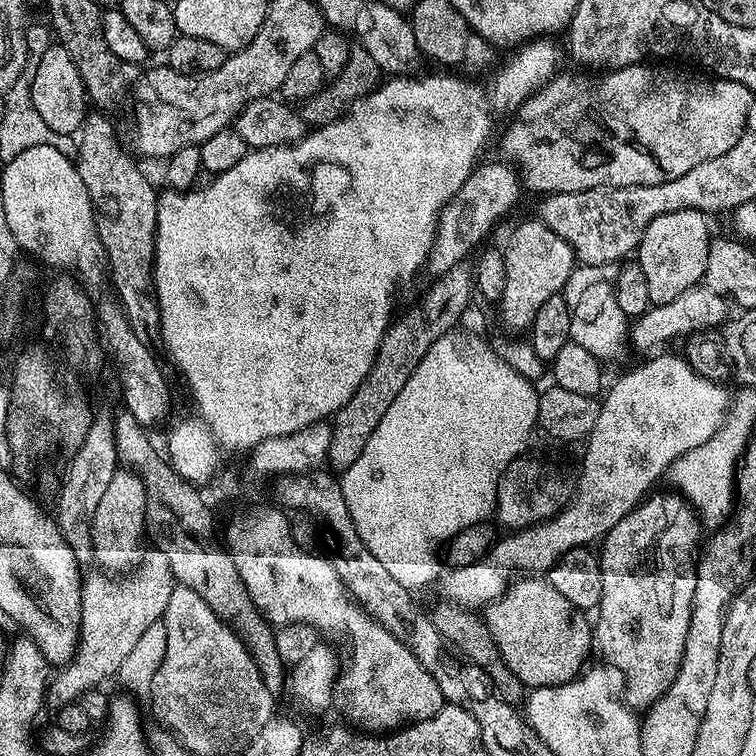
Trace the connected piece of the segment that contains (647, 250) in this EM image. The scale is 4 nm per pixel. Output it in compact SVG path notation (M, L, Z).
M683 208L662 214L646 226L634 253L642 274L646 274L646 286L650 286L652 304L665 304L678 298L682 290L690 290L701 283L708 265L709 217L693 208Z

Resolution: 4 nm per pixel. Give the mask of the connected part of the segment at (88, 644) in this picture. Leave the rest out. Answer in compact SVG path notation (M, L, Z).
M159 550L143 553L139 565L123 578L113 578L108 574L92 576L83 581L80 593L80 642L71 664L63 665L60 672L51 677L46 688L46 700L56 710L67 704L74 704L92 688L99 688L119 673L122 662L130 655L130 650L138 643L138 638L150 626L161 623L164 611L170 602L170 594L177 588L172 577L166 554Z

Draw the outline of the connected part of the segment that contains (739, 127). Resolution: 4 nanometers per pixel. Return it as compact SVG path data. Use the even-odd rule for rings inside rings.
M641 62L631 64L625 68L614 68L603 74L580 74L584 76L571 76L570 73L561 71L552 77L544 87L539 88L536 94L525 100L515 113L516 121L504 132L500 140L503 155L509 161L518 165L518 171L523 187L539 194L554 192L585 192L591 188L621 188L622 186L654 186L662 182L670 182L682 178L689 170L694 170L702 162L710 158L718 158L718 154L726 154L742 138L744 127L750 114L750 106L754 103L754 94L742 82L721 80L704 76L683 76L672 68L651 68L651 63Z

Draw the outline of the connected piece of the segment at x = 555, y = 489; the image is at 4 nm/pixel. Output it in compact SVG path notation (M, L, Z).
M521 454L508 463L508 469L500 479L500 490L494 496L494 516L500 519L502 527L508 528L504 530L533 528L535 524L543 524L563 510L574 492L573 485L568 485L562 469L555 468L548 460L528 455Z

